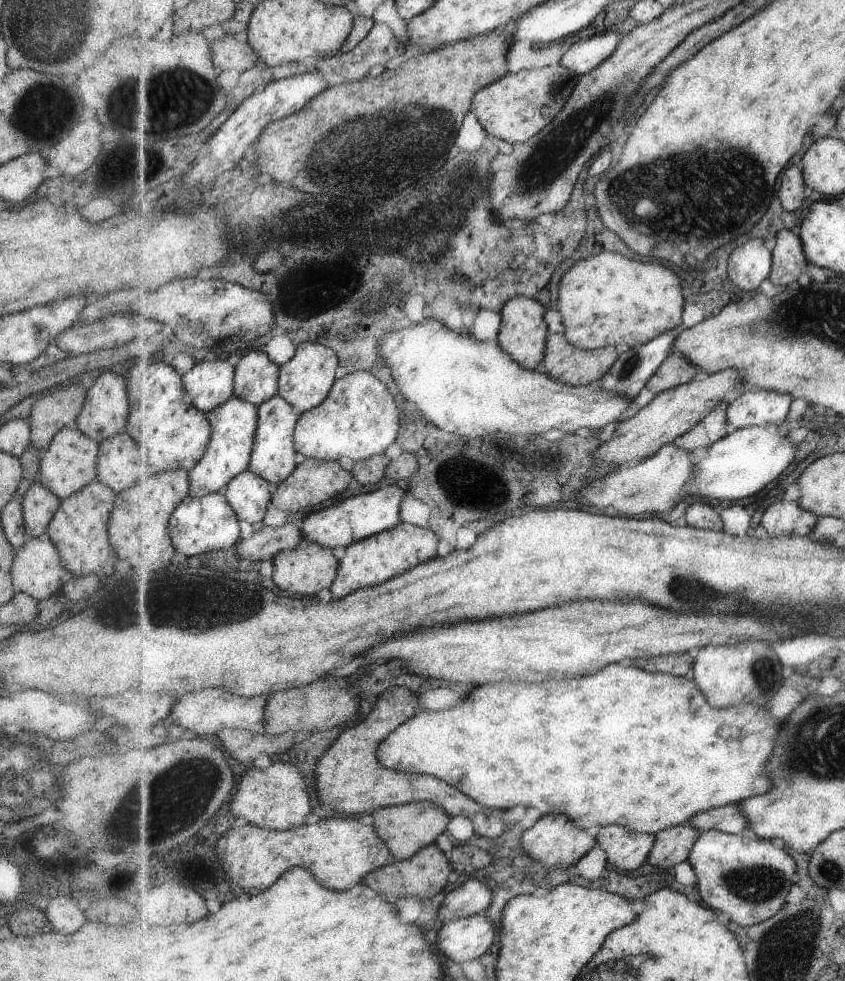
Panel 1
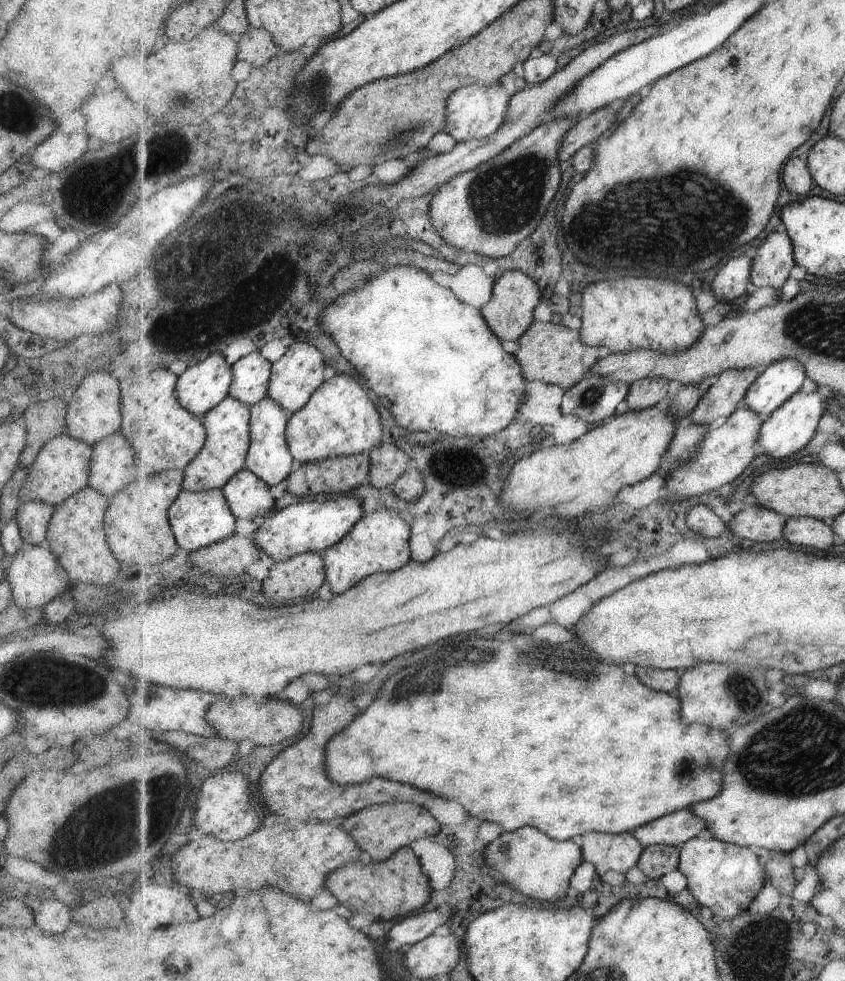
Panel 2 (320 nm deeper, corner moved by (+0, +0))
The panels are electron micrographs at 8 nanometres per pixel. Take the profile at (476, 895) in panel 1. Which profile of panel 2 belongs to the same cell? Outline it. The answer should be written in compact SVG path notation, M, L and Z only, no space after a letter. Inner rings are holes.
M443 909L434 911L415 912L408 915L399 923L394 925L385 935L386 946L393 952L405 952L401 950L403 946L413 946L427 938L439 928L441 924L446 924L449 916L443 916Z

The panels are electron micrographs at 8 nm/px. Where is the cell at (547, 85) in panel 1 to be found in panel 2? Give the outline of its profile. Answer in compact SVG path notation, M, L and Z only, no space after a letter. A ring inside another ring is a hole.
M497 82L491 86L475 84L459 88L459 92L455 92L455 96L451 96L451 100L447 102L446 126L443 130L459 143L485 139L506 122L512 98L513 96L509 96L509 92Z

